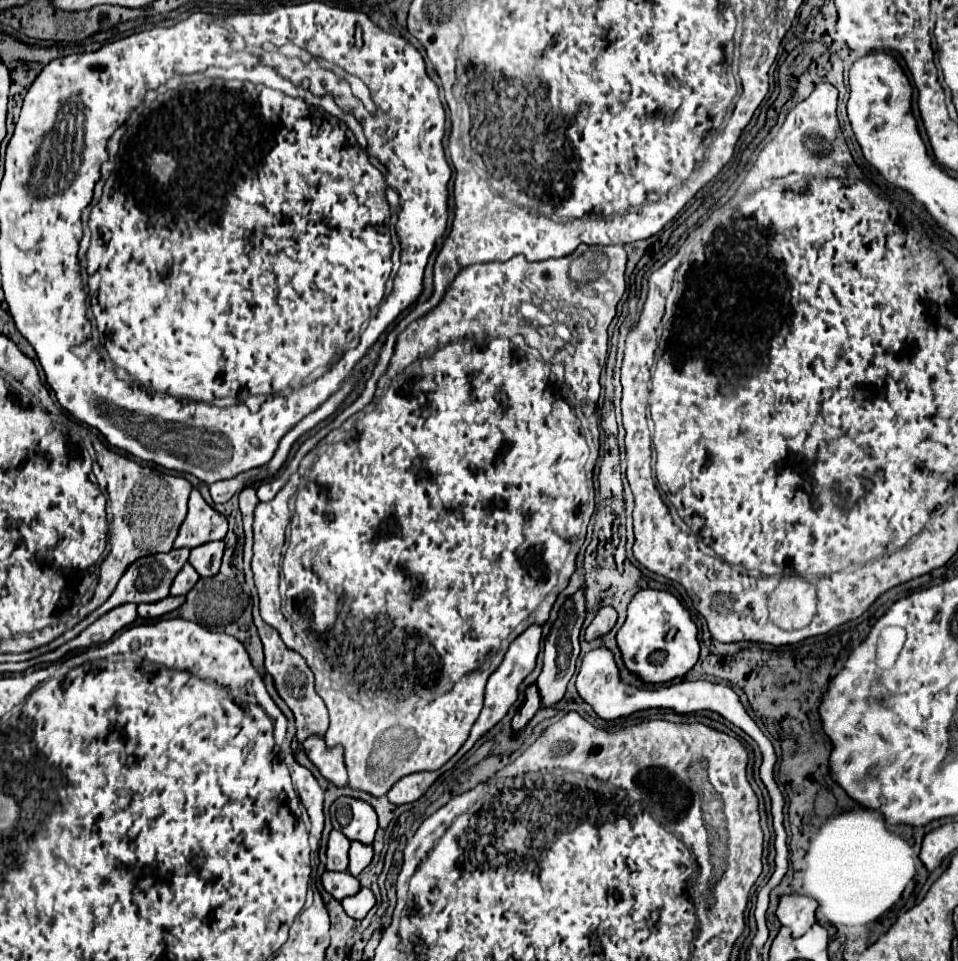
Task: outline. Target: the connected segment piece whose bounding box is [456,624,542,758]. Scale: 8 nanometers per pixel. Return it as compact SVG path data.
M532 624L532 626L528 626L528 628L510 644L510 648L508 648L508 652L506 652L502 664L492 672L492 676L490 676L490 680L488 680L484 708L482 708L480 718L476 720L476 724L474 724L474 728L472 728L472 732L470 732L470 736L468 736L468 740L466 740L466 744L458 750L458 754L456 754L458 758L462 758L462 756L474 746L474 742L476 742L482 734L486 734L492 726L496 726L496 724L506 716L508 708L516 702L520 682L522 682L522 680L534 670L534 666L536 666L536 656L538 656L538 650L540 650L540 636L542 636L542 626Z

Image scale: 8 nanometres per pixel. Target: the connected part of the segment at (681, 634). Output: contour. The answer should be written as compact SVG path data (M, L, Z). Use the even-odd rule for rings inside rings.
M640 590L628 604L624 626L616 634L624 664L646 682L668 682L684 676L698 662L698 628L688 610L666 590ZM674 632L674 636L668 636Z

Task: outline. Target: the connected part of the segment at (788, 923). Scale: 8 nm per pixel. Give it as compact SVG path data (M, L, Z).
M782 896L780 898L780 906L778 906L778 920L782 926L792 930L792 936L798 938L802 934L806 934L810 930L810 926L816 922L814 920L814 910L816 910L816 902L812 898L806 896Z

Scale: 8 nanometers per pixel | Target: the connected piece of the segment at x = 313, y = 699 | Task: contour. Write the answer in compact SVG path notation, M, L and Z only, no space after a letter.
M254 602L254 624L256 624L260 640L264 644L266 670L272 674L278 694L288 704L288 708L294 712L294 718L296 718L296 738L302 742L310 734L324 734L328 730L328 710L324 706L324 700L314 690L314 674L312 674L310 666L306 664L306 660L298 652L286 648L286 644L280 640L280 634L272 626L262 622L256 602Z

